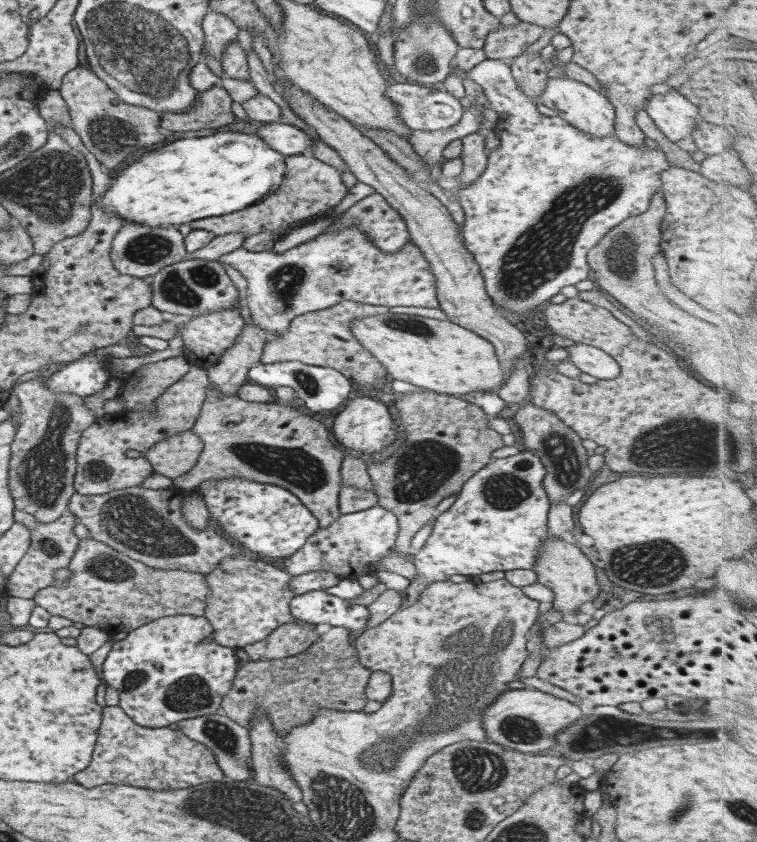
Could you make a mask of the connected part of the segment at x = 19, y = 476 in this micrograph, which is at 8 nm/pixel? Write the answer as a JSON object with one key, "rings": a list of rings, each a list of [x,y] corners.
{"rings":[[[48,362],[46,366],[42,366],[42,368],[38,368],[41,370],[41,377],[36,377],[30,380],[27,380],[23,383],[19,383],[18,385],[12,385],[11,391],[18,398],[18,412],[16,412],[16,418],[14,421],[16,422],[16,431],[13,437],[13,440],[10,442],[10,457],[8,460],[8,489],[13,499],[13,508],[14,510],[23,511],[27,514],[33,516],[33,518],[37,522],[42,522],[43,524],[47,522],[53,522],[56,518],[59,518],[61,515],[65,514],[67,511],[67,503],[69,502],[70,496],[74,493],[73,488],[73,479],[76,471],[76,460],[75,460],[75,451],[76,446],[78,445],[78,438],[81,436],[81,432],[87,428],[90,424],[93,424],[95,420],[92,412],[88,410],[88,408],[84,407],[83,399],[81,396],[75,396],[74,394],[68,393],[51,393],[48,388],[44,385],[44,382],[48,379],[50,374],[53,374],[57,370],[57,365],[59,362]]]}

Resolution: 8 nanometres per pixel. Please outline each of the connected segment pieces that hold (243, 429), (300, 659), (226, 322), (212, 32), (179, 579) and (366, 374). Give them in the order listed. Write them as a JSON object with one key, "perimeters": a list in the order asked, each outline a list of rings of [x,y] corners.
{"perimeters":[[[[210,382],[206,388],[204,402],[191,430],[202,440],[203,448],[196,463],[187,473],[172,480],[173,486],[192,493],[208,478],[234,476],[261,484],[275,484],[296,496],[305,508],[316,518],[317,528],[328,527],[340,514],[338,492],[340,489],[340,464],[344,452],[337,449],[329,438],[327,428],[311,414],[305,414],[293,407],[280,405],[272,400],[268,403],[247,402],[236,394],[220,394]]],[[[331,627],[299,654],[273,660],[251,661],[238,667],[233,684],[220,700],[224,715],[248,728],[252,714],[261,709],[268,714],[278,740],[293,727],[308,723],[323,707],[334,711],[361,711],[368,698],[365,684],[370,670],[361,666],[354,647],[355,636],[348,628]]],[[[225,308],[211,314],[192,317],[185,323],[177,324],[176,334],[179,334],[179,338],[181,338],[184,354],[189,358],[190,364],[207,368],[207,366],[217,362],[223,351],[233,347],[243,325],[243,318],[238,311]]],[[[208,11],[200,24],[203,33],[201,52],[219,61],[225,47],[236,38],[237,26],[231,18]]],[[[91,538],[78,540],[67,570],[69,579],[63,585],[47,586],[42,592],[35,593],[32,599],[50,616],[60,616],[71,623],[97,627],[113,634],[131,632],[162,617],[201,617],[206,614],[204,600],[209,587],[205,575],[149,568]]],[[[341,301],[321,310],[306,312],[293,318],[284,334],[280,334],[275,340],[266,340],[261,348],[260,362],[273,364],[293,360],[301,364],[332,368],[352,382],[377,387],[380,380],[386,378],[387,372],[353,338],[350,333],[350,324],[353,319],[385,313],[389,313],[387,307],[357,301]]]]}

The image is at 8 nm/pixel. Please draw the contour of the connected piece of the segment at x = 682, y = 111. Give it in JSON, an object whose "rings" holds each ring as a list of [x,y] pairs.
{"rings":[[[669,90],[665,94],[655,94],[647,99],[645,112],[655,123],[655,128],[669,142],[689,136],[697,128],[697,108],[681,96],[681,90]]]}

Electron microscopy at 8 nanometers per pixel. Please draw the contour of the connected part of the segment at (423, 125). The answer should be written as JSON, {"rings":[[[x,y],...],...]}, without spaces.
{"rings":[[[389,83],[385,97],[397,107],[397,115],[409,130],[432,132],[453,128],[461,118],[463,104],[447,92],[439,92],[431,86],[415,86],[415,84]]]}

